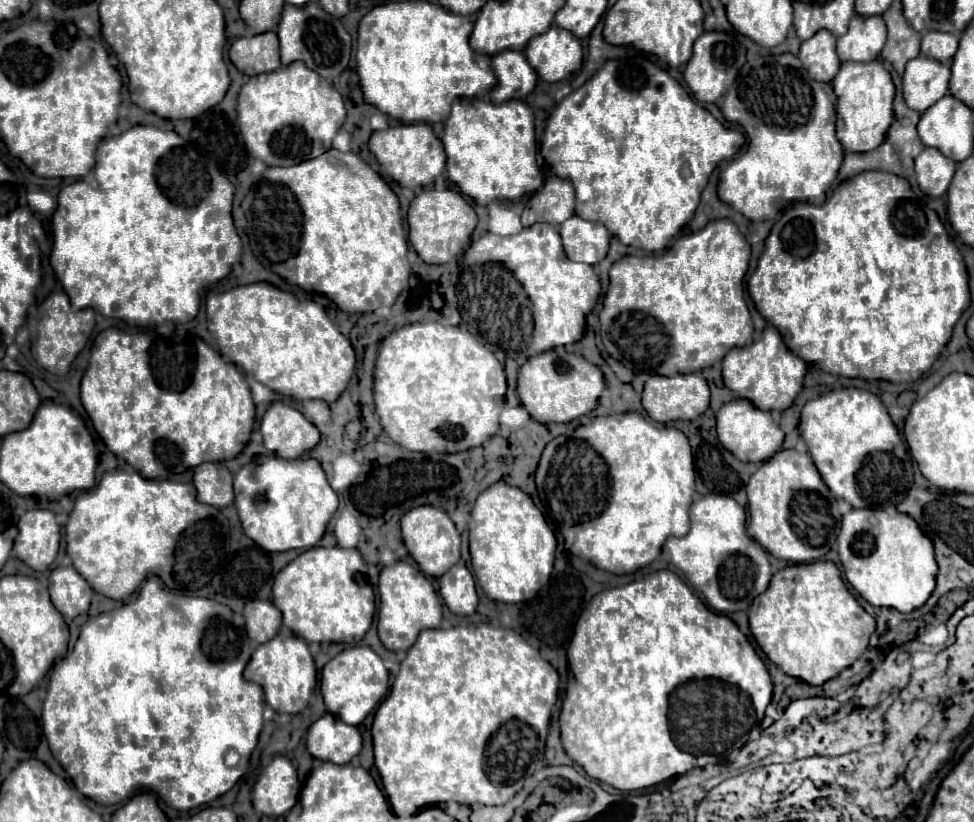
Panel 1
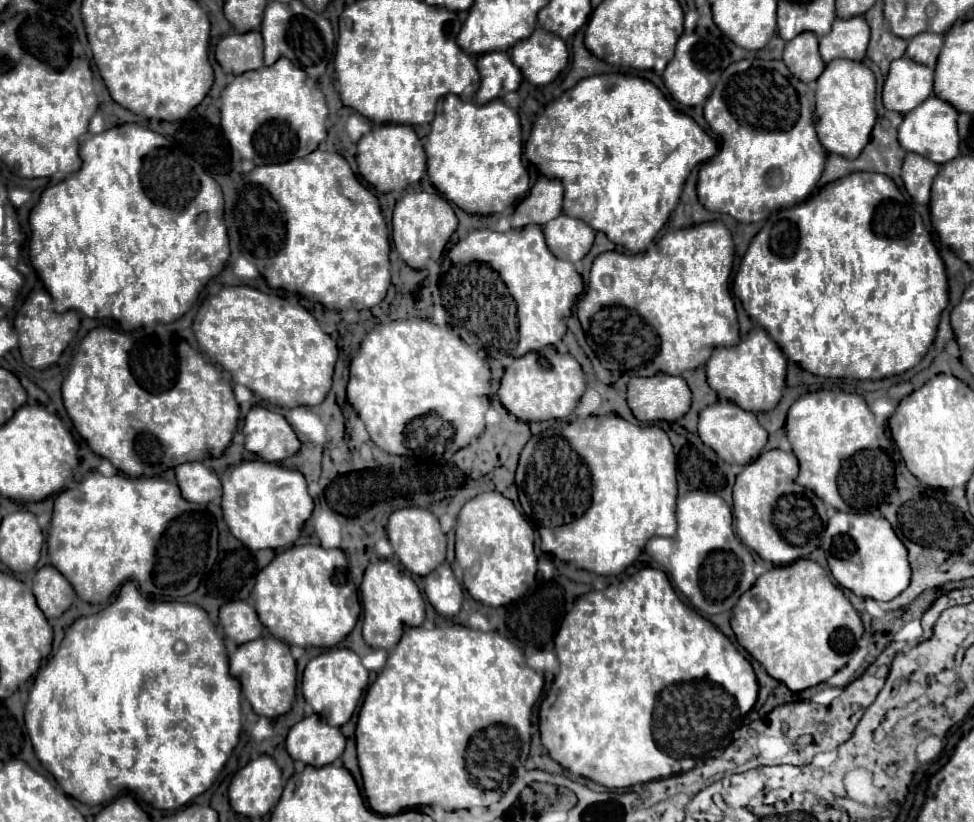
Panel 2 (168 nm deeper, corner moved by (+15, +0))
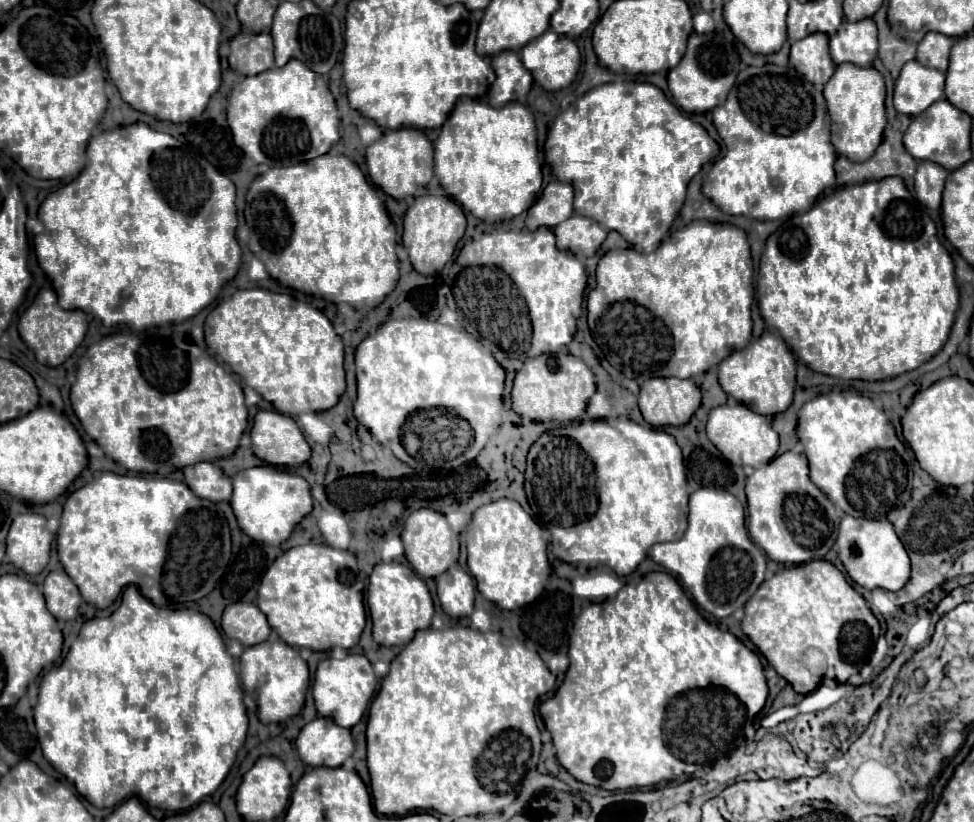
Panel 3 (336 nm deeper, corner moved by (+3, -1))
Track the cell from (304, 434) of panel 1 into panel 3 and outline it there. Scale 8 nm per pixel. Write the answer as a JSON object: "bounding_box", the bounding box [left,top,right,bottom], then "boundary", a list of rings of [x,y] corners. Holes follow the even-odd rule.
{"bounding_box":[252,410,310,466],"boundary":[[[262,410],[254,416],[252,426],[254,454],[272,466],[300,466],[310,460],[310,446],[298,424],[280,412]]]}

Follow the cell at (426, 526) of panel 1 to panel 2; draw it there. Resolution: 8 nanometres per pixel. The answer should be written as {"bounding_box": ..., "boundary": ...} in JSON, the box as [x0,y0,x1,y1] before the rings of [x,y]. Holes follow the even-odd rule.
{"bounding_box":[388,507,446,575],"boundary":[[[404,507],[390,515],[388,519],[388,539],[398,555],[400,563],[414,575],[428,575],[446,559],[446,537],[440,529],[438,519],[422,507]]]}

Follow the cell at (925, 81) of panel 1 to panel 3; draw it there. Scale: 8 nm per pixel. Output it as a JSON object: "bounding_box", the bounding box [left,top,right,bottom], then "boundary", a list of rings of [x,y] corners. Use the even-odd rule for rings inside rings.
{"bounding_box":[894,60,944,116],"boundary":[[[910,60],[896,80],[894,108],[902,114],[918,116],[944,96],[944,80],[944,72],[926,68],[918,60]]]}

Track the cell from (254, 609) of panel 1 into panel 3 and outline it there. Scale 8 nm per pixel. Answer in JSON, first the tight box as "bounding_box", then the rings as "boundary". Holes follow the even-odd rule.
{"bounding_box":[222,602,270,646],"boundary":[[[248,602],[228,604],[222,616],[222,630],[228,638],[242,642],[244,646],[254,646],[270,636],[270,624],[258,606]]]}

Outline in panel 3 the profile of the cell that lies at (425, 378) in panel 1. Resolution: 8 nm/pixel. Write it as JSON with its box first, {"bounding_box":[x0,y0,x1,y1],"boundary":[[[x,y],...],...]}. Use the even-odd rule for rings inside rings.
{"bounding_box":[354,318,504,470],"boundary":[[[406,318],[382,324],[376,334],[366,336],[356,348],[356,378],[358,398],[354,402],[354,416],[380,444],[390,446],[396,458],[415,470],[423,469],[422,460],[438,468],[456,468],[473,462],[500,426],[504,368],[476,338],[438,320]]]}

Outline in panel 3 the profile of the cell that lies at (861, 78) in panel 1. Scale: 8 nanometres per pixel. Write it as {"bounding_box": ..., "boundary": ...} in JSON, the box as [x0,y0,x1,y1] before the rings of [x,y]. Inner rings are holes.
{"bounding_box":[824,64,886,162],"boundary":[[[840,64],[834,76],[824,86],[824,98],[832,120],[832,144],[838,154],[852,162],[866,162],[882,142],[886,126],[886,86],[884,78],[874,68],[856,68],[856,64]]]}

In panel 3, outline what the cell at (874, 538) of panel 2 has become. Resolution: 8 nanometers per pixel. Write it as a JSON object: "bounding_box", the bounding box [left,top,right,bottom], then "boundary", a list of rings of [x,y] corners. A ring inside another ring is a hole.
{"bounding_box":[836,516,910,592],"boundary":[[[844,516],[840,522],[840,528],[838,528],[836,548],[838,548],[838,556],[840,556],[848,576],[856,584],[860,584],[868,590],[884,588],[890,592],[898,592],[910,580],[908,552],[906,552],[904,544],[900,544],[900,538],[896,536],[896,532],[887,518],[876,520]]]}

